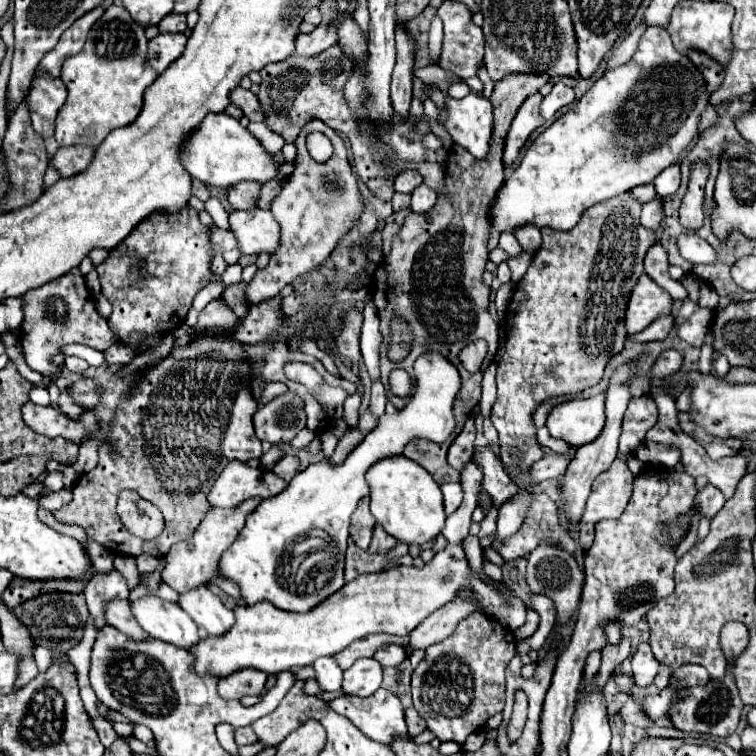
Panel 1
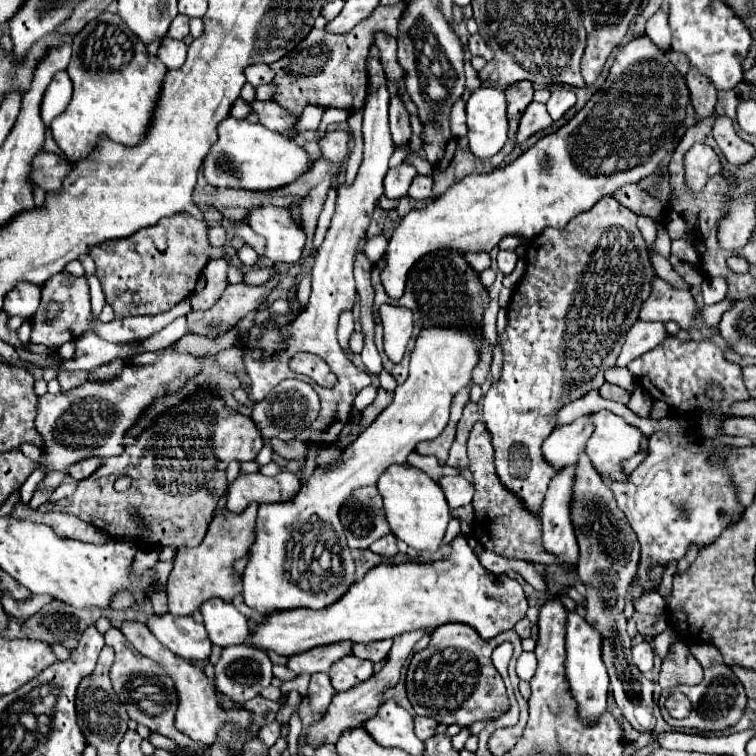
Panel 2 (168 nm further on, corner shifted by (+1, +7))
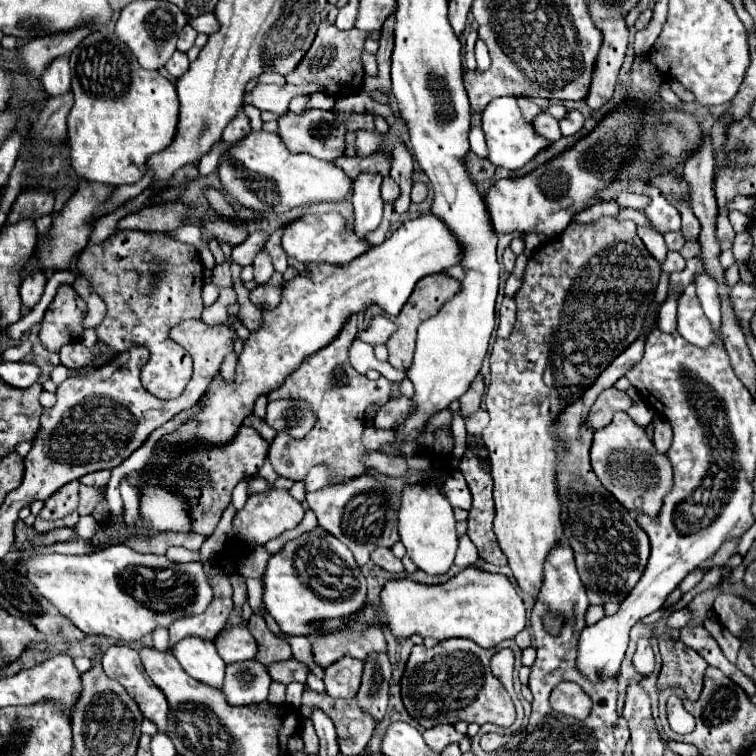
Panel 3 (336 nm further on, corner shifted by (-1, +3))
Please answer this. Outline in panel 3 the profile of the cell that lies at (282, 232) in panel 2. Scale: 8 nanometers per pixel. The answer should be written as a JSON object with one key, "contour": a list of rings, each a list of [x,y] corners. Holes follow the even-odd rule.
{"contour":[[[325,213],[325,215],[305,215],[299,221],[287,225],[283,233],[283,249],[289,257],[295,257],[301,263],[319,261],[331,265],[347,265],[355,257],[371,249],[371,243],[359,239],[351,229],[347,229],[347,221],[339,213]]]}

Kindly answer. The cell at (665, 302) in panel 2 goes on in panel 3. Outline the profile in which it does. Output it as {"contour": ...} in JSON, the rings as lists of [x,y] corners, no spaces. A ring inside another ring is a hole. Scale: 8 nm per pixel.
{"contour":[[[689,283],[679,299],[679,313],[677,313],[677,331],[685,337],[691,345],[709,347],[717,345],[719,339],[705,317],[699,297],[695,293],[695,283]]]}

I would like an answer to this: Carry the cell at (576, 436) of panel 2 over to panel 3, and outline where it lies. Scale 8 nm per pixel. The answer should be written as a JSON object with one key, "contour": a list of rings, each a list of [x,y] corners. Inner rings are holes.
{"contour":[[[617,387],[605,389],[603,393],[599,393],[595,405],[591,407],[587,425],[597,431],[597,429],[605,427],[613,419],[615,411],[627,411],[631,407],[631,403],[633,401],[629,399],[629,395],[625,391],[619,391]]]}

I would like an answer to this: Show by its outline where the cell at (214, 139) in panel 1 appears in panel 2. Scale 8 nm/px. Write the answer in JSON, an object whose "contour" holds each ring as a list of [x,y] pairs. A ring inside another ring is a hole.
{"contour":[[[227,117],[217,127],[219,139],[211,147],[203,161],[203,175],[213,187],[241,187],[241,189],[275,189],[295,181],[311,167],[311,161],[303,147],[295,141],[265,129],[261,123],[249,123],[245,119]]]}

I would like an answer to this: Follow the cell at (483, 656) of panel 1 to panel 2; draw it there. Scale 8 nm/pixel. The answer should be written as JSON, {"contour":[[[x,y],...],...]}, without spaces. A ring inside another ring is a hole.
{"contour":[[[461,623],[441,625],[431,633],[429,645],[415,653],[407,671],[407,695],[417,715],[433,717],[443,725],[469,727],[475,721],[487,717],[499,717],[507,711],[509,701],[503,679],[491,661],[491,653],[503,641],[513,643],[515,651],[521,651],[521,639],[513,629],[499,633],[491,641],[481,639],[473,627]]]}

